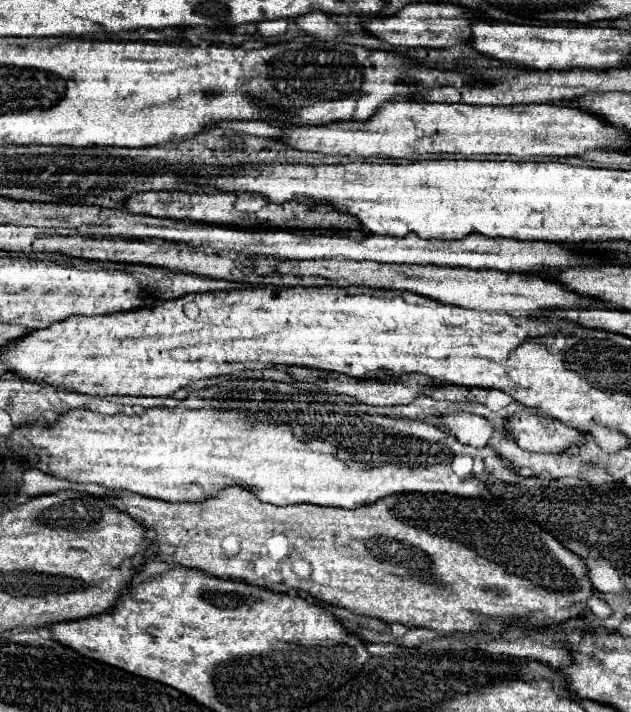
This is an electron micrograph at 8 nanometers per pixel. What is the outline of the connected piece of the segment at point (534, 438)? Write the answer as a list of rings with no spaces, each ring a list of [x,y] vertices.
[[[515,412],[509,416],[509,422],[509,430],[523,450],[553,454],[565,452],[571,446],[581,446],[585,442],[585,432],[539,414]]]

